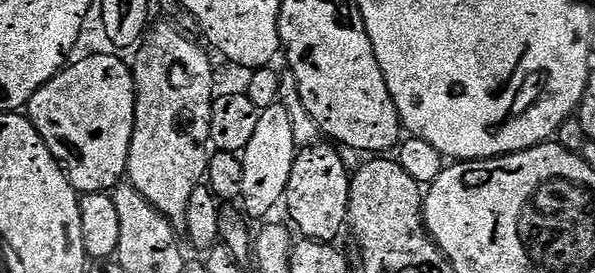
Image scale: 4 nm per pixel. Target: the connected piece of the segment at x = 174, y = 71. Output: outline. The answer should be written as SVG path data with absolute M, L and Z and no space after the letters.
M156 24L146 31L136 45L137 57L131 60L137 101L125 171L128 183L139 190L139 194L143 194L143 198L147 198L147 202L159 210L159 214L167 217L170 224L181 226L185 222L191 190L199 187L207 176L209 156L205 148L209 144L209 123L215 99L213 68L209 65L210 53L204 47L201 49L195 41L188 40L173 24Z

